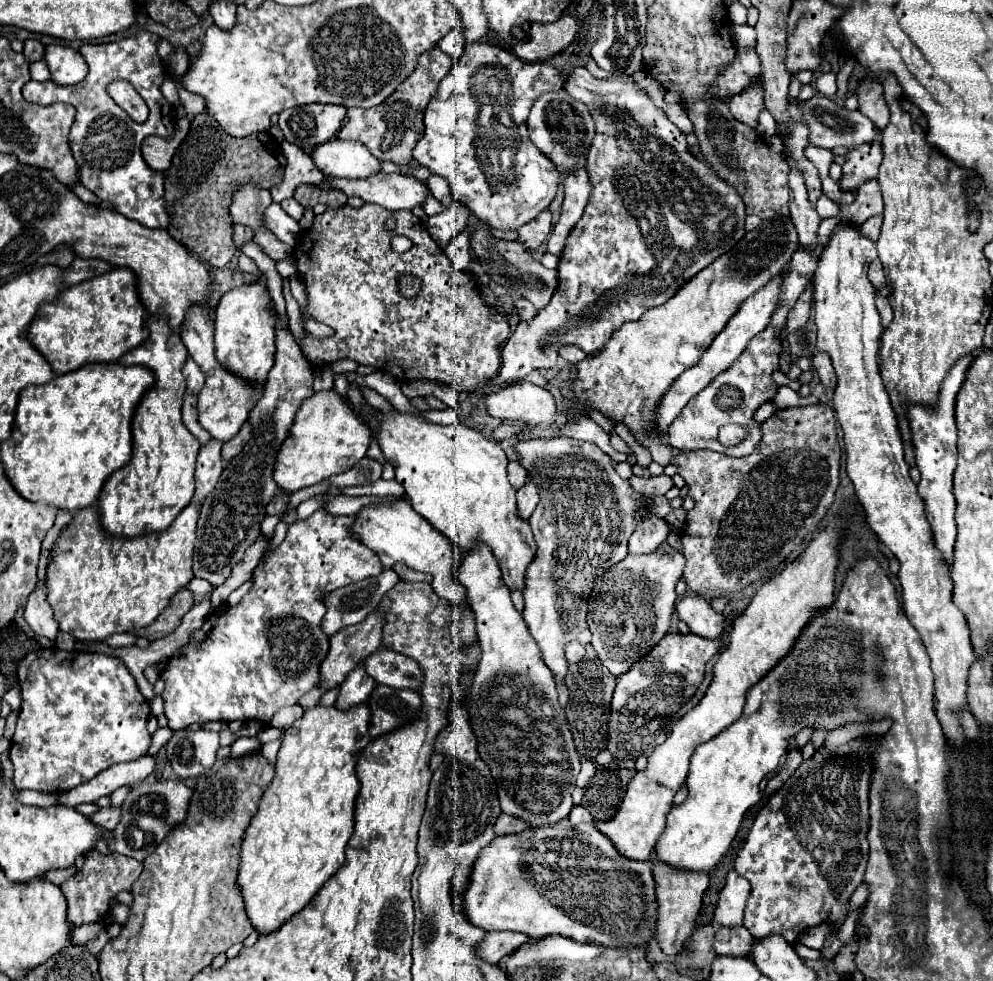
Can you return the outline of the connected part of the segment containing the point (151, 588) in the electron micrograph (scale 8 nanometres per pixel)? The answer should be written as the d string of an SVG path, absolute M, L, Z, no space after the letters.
M190 503L172 521L172 527L160 533L144 533L138 537L114 537L106 535L106 531L102 529L98 507L78 511L72 517L72 521L66 527L62 527L52 547L52 561L46 569L46 599L54 609L60 629L64 633L74 635L78 641L104 641L112 633L134 631L150 625L160 615L160 611L164 611L164 607L170 605L172 595L186 587L194 577L192 551L196 541L196 519L198 507Z

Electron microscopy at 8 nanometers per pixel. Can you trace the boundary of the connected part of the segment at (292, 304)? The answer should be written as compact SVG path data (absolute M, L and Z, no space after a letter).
M282 278L282 295L286 301L286 313L288 313L288 321L290 321L290 329L294 331L296 339L302 341L302 323L300 323L300 305L298 301L292 297L290 291L289 279Z

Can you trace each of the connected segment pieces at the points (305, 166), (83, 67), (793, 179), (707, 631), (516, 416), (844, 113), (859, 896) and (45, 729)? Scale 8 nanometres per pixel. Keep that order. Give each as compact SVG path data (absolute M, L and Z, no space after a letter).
M282 141L282 151L284 151L284 155L288 159L288 165L286 165L282 183L274 185L270 189L272 199L276 203L292 197L294 189L298 185L302 185L302 183L310 183L310 185L314 183L316 185L316 183L320 183L324 179L324 173L312 163L308 153L300 151L298 147L292 147L292 143L288 143L288 141Z
M48 45L44 61L52 73L52 81L60 85L76 85L88 73L88 65L80 51L68 45Z
M788 161L788 165L790 165L790 181L788 181L788 185L790 185L790 215L792 215L792 223L796 225L796 231L798 231L800 239L804 239L804 249L810 249L810 247L814 247L814 243L816 243L816 239L818 239L816 231L818 231L818 225L820 225L822 219L820 219L820 215L816 213L816 207L808 201L802 173L800 173L798 167L792 165L790 161Z
M686 595L674 605L676 615L690 627L692 633L702 637L716 637L724 631L724 615L714 611L708 599L700 595Z
M518 381L484 395L488 415L502 421L520 421L532 427L554 425L556 405L550 391L528 381Z
M816 95L814 99L804 101L802 115L804 115L804 121L808 123L808 129L810 129L810 143L820 145L820 147L828 147L828 149L832 149L836 145L858 147L862 143L870 143L878 131L876 125L866 115L862 115L860 111L848 111L844 105L838 105L824 95Z
M860 883L860 887L854 891L854 895L852 895L852 901L850 901L850 911L854 911L856 907L860 907L860 905L864 905L868 901L868 883Z
M42 649L26 655L16 667L22 689L22 711L12 739L10 759L14 763L14 785L18 789L36 789L44 793L62 793L84 781L90 781L100 771L142 757L150 747L146 721L150 703L138 691L134 677L120 659L88 651Z

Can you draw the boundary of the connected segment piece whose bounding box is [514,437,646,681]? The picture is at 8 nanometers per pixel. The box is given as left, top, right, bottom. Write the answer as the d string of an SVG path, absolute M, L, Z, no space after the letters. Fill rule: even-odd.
M552 437L552 439L528 439L518 441L514 445L518 453L520 465L528 471L532 481L540 491L540 501L528 519L534 541L538 545L528 571L524 573L524 619L530 627L532 637L536 639L544 663L554 673L556 681L562 681L568 671L568 661L564 657L564 645L574 641L582 629L586 629L586 613L588 613L588 597L592 593L594 581L612 565L622 561L628 555L628 539L634 527L646 513L644 495L636 493L628 481L624 481L612 467L610 457L596 447L594 443L576 441L568 437ZM588 463L596 471L588 471Z

